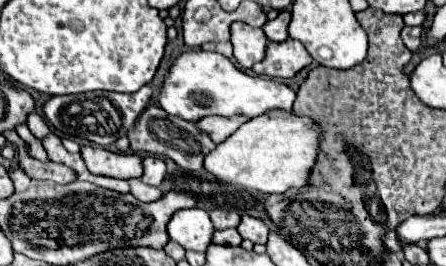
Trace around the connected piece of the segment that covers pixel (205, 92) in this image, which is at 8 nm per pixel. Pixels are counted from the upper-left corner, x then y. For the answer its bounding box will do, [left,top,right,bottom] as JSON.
[159,51,295,121]

